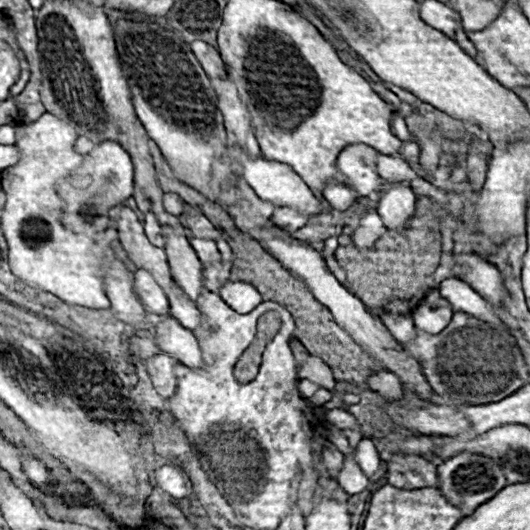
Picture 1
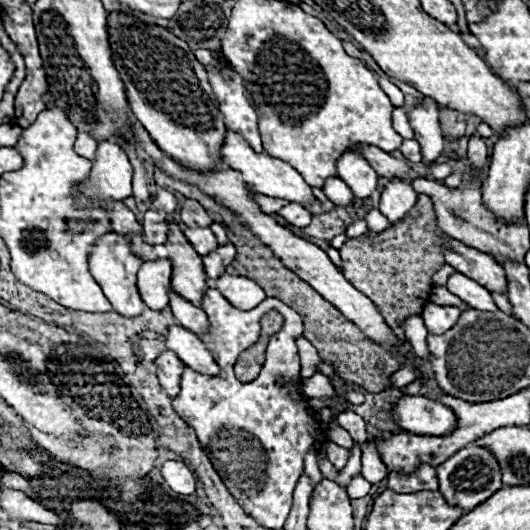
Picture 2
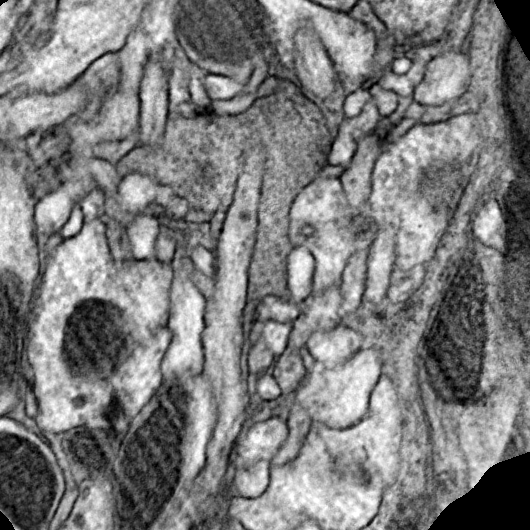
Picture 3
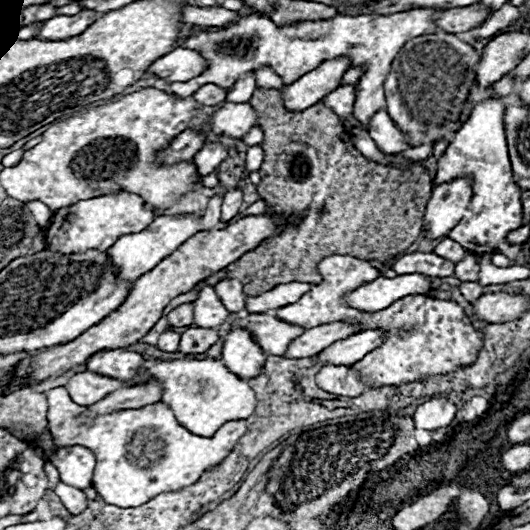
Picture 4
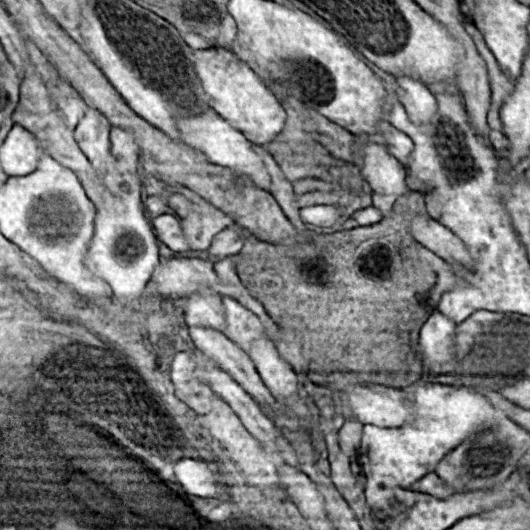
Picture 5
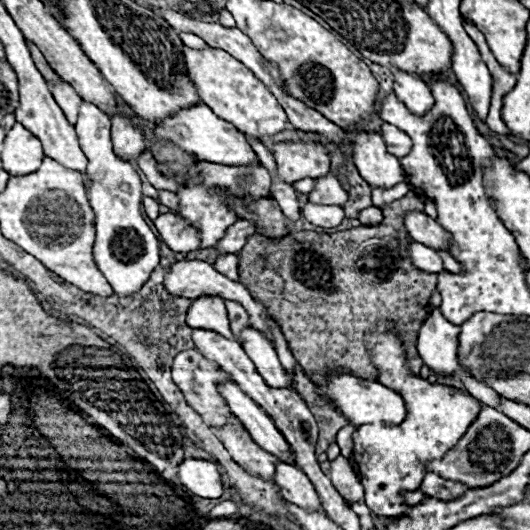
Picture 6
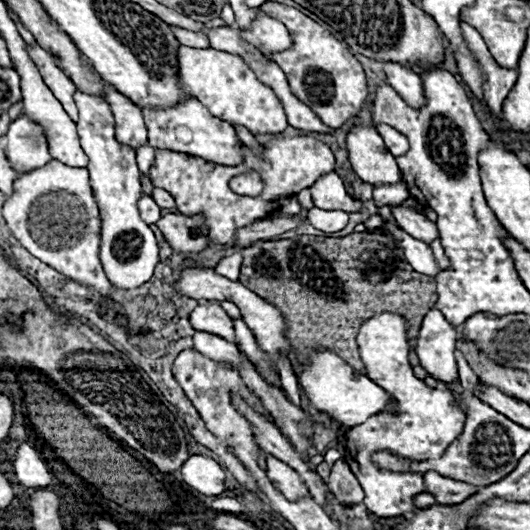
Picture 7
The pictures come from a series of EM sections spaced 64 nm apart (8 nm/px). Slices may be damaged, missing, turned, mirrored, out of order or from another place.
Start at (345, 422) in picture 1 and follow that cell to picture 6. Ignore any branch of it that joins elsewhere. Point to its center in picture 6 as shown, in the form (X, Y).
(345, 437)

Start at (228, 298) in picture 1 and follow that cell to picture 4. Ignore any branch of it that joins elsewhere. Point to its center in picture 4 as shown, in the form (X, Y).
(285, 294)

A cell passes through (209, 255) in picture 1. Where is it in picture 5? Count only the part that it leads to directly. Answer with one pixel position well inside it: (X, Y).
(205, 222)

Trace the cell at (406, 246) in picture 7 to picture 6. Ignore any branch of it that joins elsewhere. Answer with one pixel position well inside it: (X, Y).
(424, 258)

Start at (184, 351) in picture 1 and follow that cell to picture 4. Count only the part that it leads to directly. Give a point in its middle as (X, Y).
(347, 350)

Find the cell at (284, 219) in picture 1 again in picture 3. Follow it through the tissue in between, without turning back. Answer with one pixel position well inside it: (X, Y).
(203, 260)

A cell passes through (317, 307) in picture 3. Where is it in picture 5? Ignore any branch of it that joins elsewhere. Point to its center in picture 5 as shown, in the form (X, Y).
(206, 308)

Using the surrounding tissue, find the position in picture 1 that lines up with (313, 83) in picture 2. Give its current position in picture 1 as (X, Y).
(308, 87)

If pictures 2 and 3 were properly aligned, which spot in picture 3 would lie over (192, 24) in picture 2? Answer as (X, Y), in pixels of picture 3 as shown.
(99, 455)

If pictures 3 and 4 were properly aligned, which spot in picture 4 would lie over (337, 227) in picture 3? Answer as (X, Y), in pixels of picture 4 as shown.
(338, 301)

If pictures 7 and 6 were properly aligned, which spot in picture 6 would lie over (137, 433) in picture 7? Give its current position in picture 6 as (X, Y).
(137, 432)

